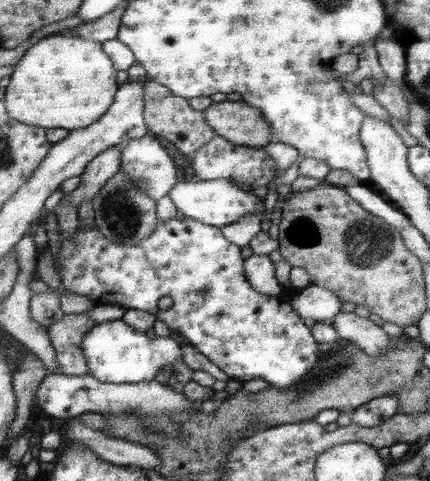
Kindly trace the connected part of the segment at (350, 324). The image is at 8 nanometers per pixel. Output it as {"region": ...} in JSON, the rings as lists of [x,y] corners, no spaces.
{"region":[[[342,312],[334,316],[333,328],[336,335],[349,340],[367,356],[385,356],[390,350],[390,339],[380,326],[369,319],[358,317],[353,312]]]}

